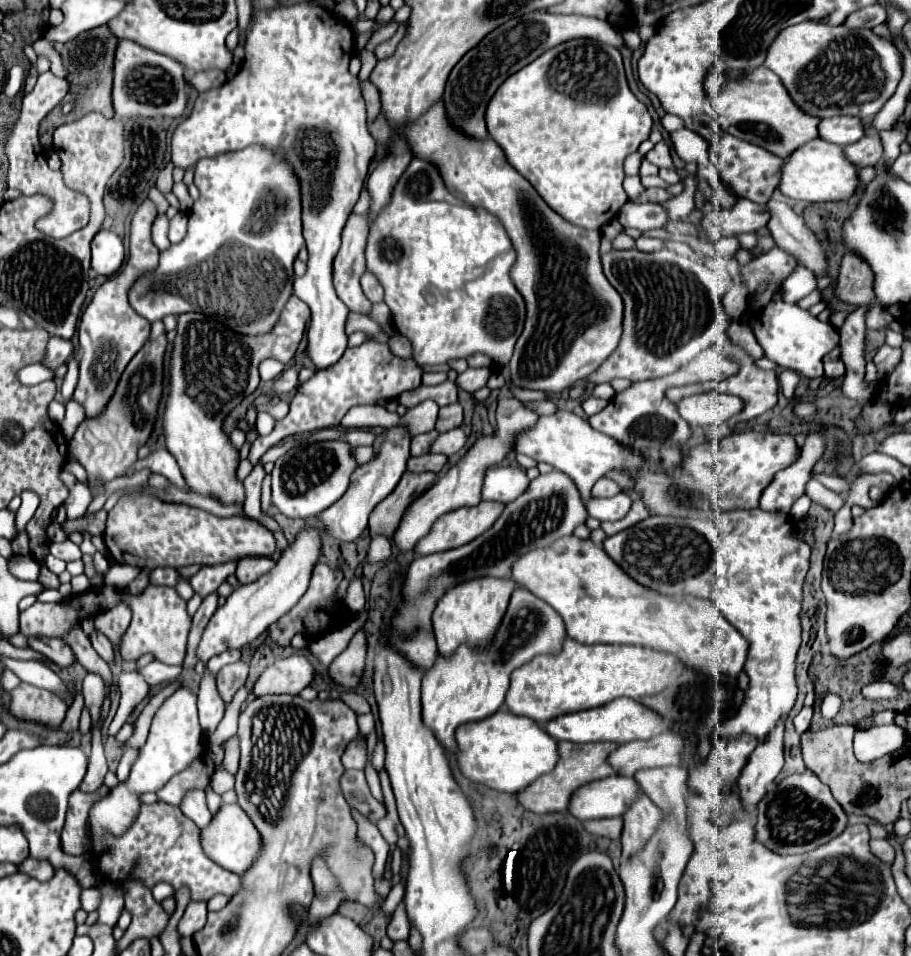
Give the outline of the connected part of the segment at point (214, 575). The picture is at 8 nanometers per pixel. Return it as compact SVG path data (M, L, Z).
M231 559L227 563L219 563L219 565L207 565L207 567L201 567L191 579L191 587L195 593L199 593L201 597L205 597L209 591L217 589L225 579L227 575L235 573L235 567L237 567L237 561L239 559Z

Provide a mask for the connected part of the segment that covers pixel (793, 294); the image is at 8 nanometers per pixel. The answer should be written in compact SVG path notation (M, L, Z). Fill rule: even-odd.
M797 267L787 279L785 279L785 289L781 289L781 295L789 303L799 303L803 297L811 295L817 291L817 281L815 275L809 273L809 269Z

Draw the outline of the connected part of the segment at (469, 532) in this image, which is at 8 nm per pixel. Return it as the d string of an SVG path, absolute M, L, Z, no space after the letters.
M481 501L475 507L461 507L453 513L445 513L445 517L441 517L433 525L429 537L423 537L415 545L415 555L421 557L467 545L469 541L473 541L473 537L479 537L481 533L485 533L485 529L489 529L489 525L493 525L503 507L505 505Z

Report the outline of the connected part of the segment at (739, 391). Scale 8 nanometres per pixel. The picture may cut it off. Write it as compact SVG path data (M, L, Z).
M733 347L733 353L733 361L739 365L739 373L727 379L727 391L723 393L737 395L745 401L743 413L731 419L731 423L737 423L755 419L757 415L769 411L777 403L777 373L757 369L753 365L753 359L745 351Z

